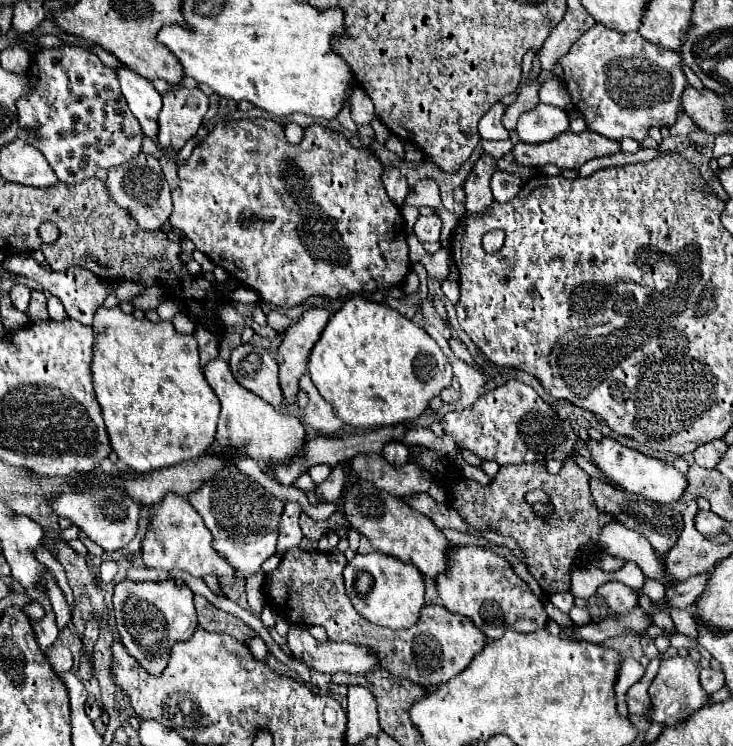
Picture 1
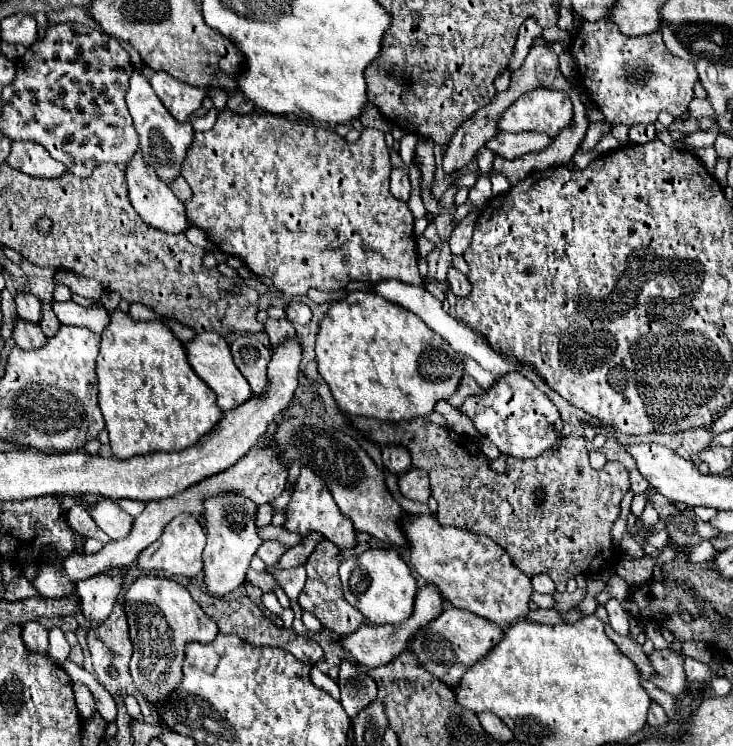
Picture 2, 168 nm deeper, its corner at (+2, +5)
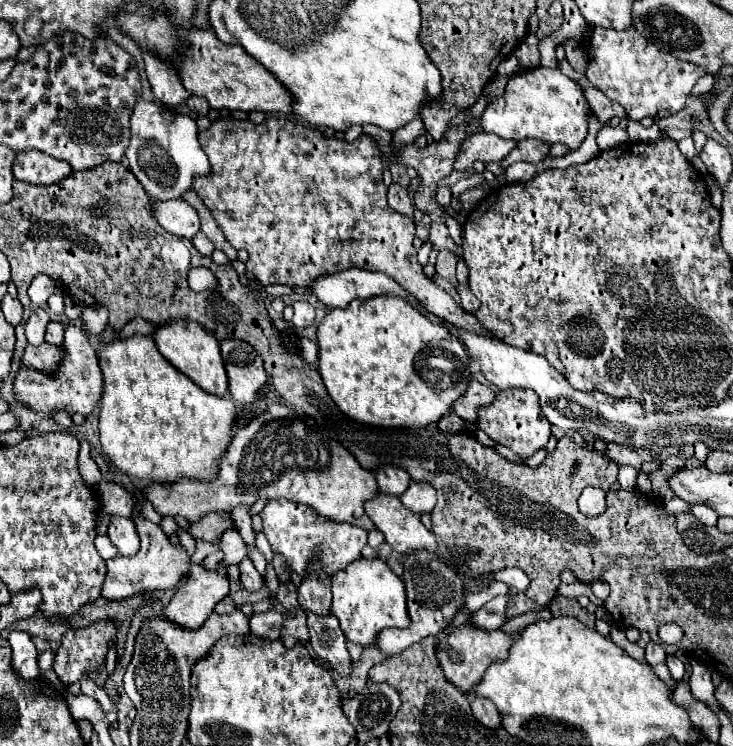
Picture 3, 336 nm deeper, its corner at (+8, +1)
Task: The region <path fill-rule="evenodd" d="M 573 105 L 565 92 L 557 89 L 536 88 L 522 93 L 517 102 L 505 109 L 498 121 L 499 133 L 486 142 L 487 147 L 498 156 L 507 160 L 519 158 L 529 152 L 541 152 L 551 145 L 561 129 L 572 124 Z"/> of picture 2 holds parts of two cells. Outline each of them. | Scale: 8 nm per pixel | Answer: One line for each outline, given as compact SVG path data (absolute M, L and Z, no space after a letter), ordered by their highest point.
M536 88L532 92L522 93L515 104L505 109L503 117L498 121L498 128L510 133L540 132L555 138L562 128L572 124L573 113L573 105L567 93L557 89Z
M499 131L492 140L486 142L486 145L495 155L513 160L529 154L529 152L541 152L552 142L553 138L542 135L540 132L510 133Z

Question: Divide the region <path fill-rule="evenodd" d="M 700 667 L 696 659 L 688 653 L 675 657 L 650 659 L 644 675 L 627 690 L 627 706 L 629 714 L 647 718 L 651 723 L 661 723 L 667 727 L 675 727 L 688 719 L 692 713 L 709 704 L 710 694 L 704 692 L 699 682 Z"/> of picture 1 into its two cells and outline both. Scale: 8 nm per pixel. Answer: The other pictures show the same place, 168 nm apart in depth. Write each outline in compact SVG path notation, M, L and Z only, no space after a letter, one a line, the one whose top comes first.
M680 653L675 657L660 657L659 670L648 689L652 701L652 710L647 718L648 721L675 727L677 723L682 723L701 707L708 705L710 694L704 692L699 678L699 663L688 653L684 655Z
M660 658L650 659L644 675L627 690L627 706L629 714L648 718L652 710L652 701L648 692L651 682L659 670Z

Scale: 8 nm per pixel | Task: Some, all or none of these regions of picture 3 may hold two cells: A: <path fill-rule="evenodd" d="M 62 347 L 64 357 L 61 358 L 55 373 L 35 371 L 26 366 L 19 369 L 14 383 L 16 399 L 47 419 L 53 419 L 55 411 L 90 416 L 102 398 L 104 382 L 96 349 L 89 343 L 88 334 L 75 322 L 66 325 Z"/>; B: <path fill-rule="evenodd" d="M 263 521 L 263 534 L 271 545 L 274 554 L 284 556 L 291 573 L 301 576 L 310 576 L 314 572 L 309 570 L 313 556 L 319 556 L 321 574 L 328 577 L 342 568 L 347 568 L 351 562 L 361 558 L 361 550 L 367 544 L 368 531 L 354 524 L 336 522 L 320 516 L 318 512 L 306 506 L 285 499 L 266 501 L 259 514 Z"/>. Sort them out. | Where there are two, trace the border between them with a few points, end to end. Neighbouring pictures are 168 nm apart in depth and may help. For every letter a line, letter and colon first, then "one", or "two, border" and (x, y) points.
A: one
B: one

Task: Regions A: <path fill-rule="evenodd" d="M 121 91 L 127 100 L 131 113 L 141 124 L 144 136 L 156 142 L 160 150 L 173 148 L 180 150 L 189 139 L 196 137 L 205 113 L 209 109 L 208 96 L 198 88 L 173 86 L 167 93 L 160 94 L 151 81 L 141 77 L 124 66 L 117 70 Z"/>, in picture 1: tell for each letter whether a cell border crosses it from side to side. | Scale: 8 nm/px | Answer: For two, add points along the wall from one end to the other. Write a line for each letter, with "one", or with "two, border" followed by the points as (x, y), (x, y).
A: two, border (161, 94), (161, 108), (157, 116), (158, 131), (156, 142)

